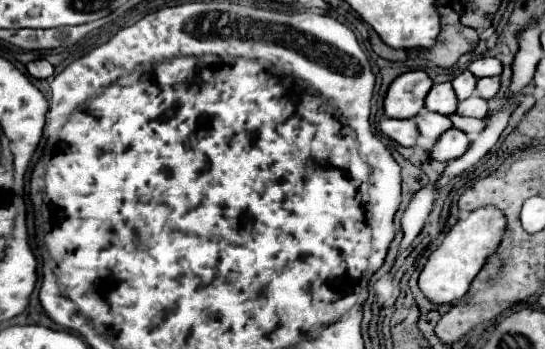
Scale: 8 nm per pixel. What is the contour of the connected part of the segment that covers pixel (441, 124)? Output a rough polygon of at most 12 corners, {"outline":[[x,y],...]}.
{"outline":[[427,109],[415,115],[417,143],[433,145],[439,133],[451,129],[445,115]]}

